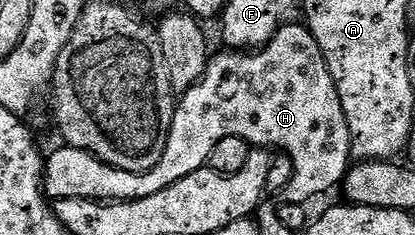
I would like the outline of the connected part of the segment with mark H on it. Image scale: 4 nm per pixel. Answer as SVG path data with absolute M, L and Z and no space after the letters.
M281 24L279 29L273 35L267 45L257 48L255 51L221 51L216 57L213 56L209 60L204 78L197 85L190 87L176 101L176 109L172 112L171 129L167 135L166 149L162 153L162 158L158 161L154 168L144 173L131 173L130 171L122 171L118 167L110 167L106 163L102 163L94 155L90 155L81 149L73 149L71 147L59 147L51 154L47 154L44 163L44 191L49 198L52 199L90 199L91 201L102 201L111 203L113 201L136 201L138 198L148 198L150 195L157 194L158 191L165 190L166 187L172 186L180 179L184 179L186 175L193 174L198 169L205 168L210 151L214 151L214 146L221 139L227 137L237 137L248 142L253 147L271 147L276 151L283 151L286 156L294 163L294 171L296 172L295 180L301 181L304 185L293 183L284 190L282 197L285 202L304 205L308 203L311 197L320 197L323 193L328 193L332 188L339 186L343 182L350 168L350 158L352 157L352 140L350 139L350 127L346 123L346 115L342 111L342 99L338 99L338 91L334 87L334 79L330 75L330 71L326 67L326 59L322 55L322 51L318 47L318 43L314 39L314 35L303 24L286 25Z

